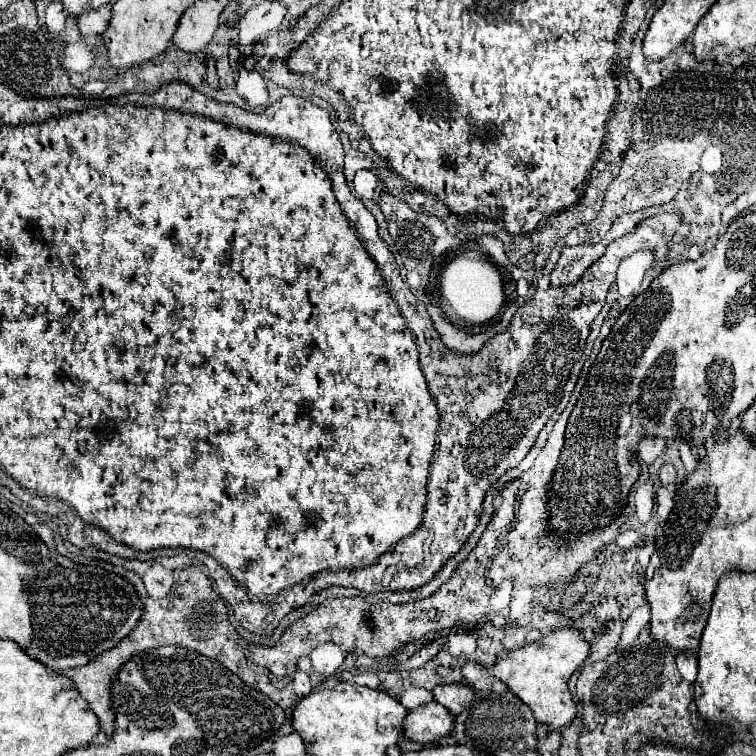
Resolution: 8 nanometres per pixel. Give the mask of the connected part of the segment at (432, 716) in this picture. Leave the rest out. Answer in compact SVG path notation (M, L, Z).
M431 701L419 709L407 713L405 719L405 737L419 743L441 743L453 731L455 715L449 713L437 701Z

